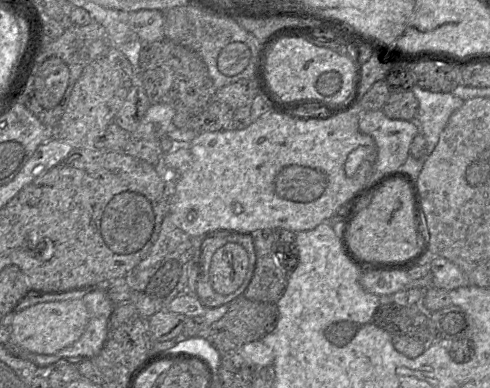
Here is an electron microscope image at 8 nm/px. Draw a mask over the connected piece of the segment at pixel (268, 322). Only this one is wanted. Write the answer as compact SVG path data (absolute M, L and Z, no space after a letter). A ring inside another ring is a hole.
M240 295L229 303L227 312L215 323L206 327L198 335L211 343L219 352L240 350L244 345L261 341L276 328L279 310L274 302L250 300Z

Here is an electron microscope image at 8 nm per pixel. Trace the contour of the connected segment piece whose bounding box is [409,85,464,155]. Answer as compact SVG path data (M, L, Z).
M418 85L413 86L411 90L419 100L420 109L417 117L409 121L415 121L418 124L419 133L424 136L427 143L428 155L430 155L437 145L440 134L448 124L450 117L464 104L464 100L453 93L431 92Z

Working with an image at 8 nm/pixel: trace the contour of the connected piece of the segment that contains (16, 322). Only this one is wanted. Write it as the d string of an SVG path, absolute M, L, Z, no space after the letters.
M81 299L40 303L15 312L10 327L11 342L36 354L52 355L76 342L89 322L89 313Z

